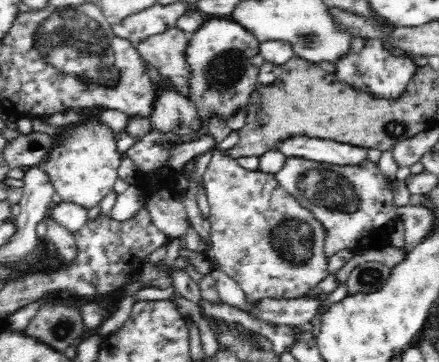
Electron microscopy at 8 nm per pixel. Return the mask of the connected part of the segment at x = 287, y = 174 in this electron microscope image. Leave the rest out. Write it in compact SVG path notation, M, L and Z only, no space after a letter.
M286 157L282 169L275 173L276 182L289 192L298 203L314 215L314 218L322 223L324 240L322 255L326 258L334 256L338 251L358 249L378 250L381 245L389 242L389 236L397 232L400 226L398 206L394 203L392 193L392 181L382 175L378 165L369 159L362 160L360 164L319 163L298 157Z

